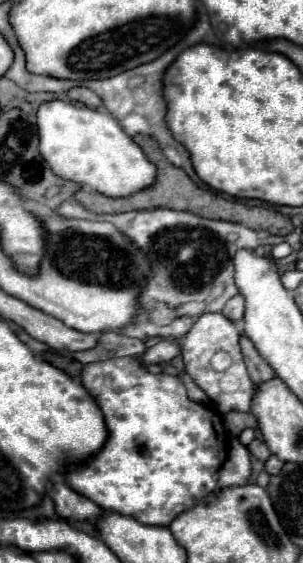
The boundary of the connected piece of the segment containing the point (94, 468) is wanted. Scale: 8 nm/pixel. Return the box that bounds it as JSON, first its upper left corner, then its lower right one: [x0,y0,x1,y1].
[66,358,226,526]

